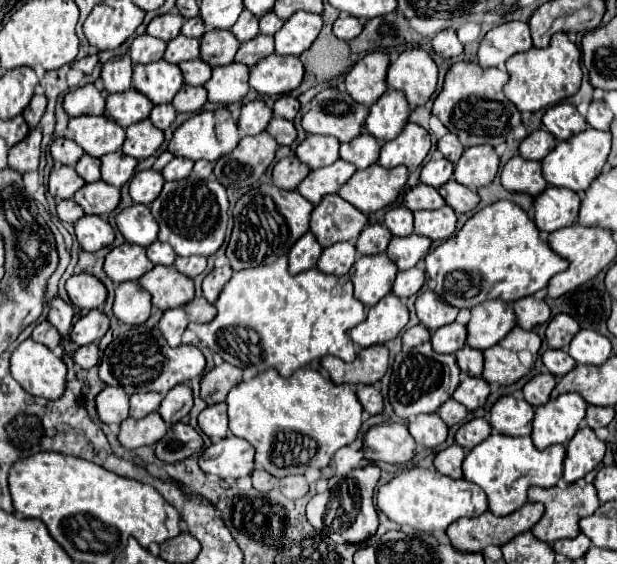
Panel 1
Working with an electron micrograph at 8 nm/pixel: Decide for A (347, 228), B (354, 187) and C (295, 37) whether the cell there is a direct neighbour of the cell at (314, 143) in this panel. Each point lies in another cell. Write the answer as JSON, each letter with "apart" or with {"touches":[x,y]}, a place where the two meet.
{"A":"apart","B":"apart","C":"apart"}

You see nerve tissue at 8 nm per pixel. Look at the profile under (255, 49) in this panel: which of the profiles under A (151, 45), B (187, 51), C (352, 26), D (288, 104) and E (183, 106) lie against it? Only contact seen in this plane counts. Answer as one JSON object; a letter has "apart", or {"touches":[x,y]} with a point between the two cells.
{"A":"apart","B":"apart","C":"apart","D":"apart","E":"apart"}

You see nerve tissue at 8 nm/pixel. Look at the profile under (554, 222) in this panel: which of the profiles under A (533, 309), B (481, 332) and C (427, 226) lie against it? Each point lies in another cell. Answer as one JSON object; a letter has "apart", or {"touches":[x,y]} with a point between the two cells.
{"A":"apart","B":"apart","C":"apart"}

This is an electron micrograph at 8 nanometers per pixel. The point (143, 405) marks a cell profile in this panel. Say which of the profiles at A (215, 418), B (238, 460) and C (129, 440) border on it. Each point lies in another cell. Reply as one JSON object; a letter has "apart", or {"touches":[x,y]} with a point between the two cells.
{"A":"apart","B":"apart","C":{"touches":[141,417]}}

